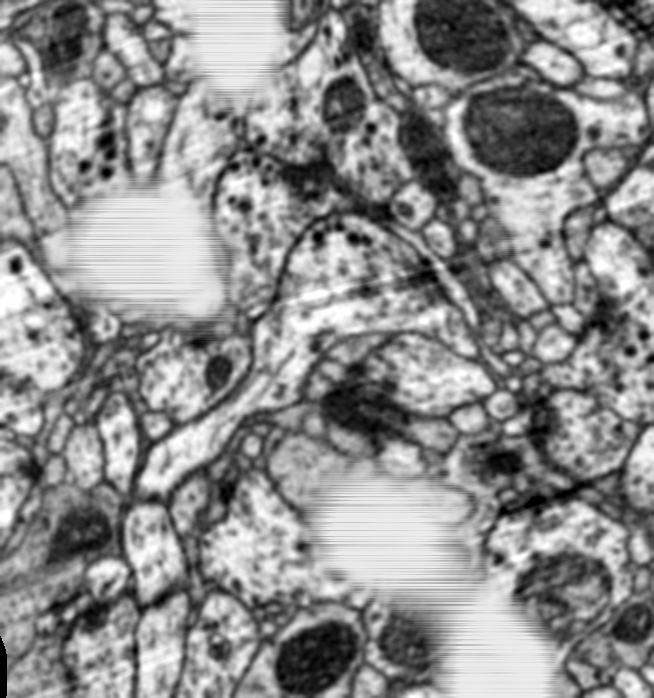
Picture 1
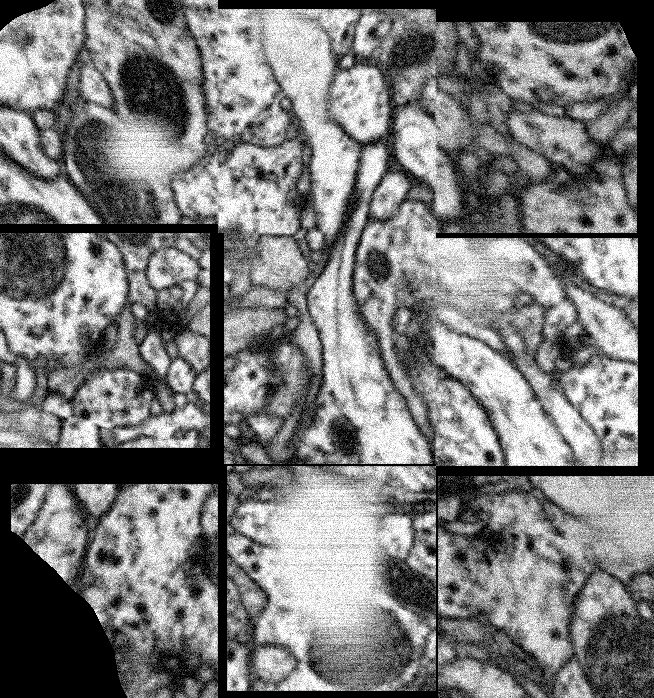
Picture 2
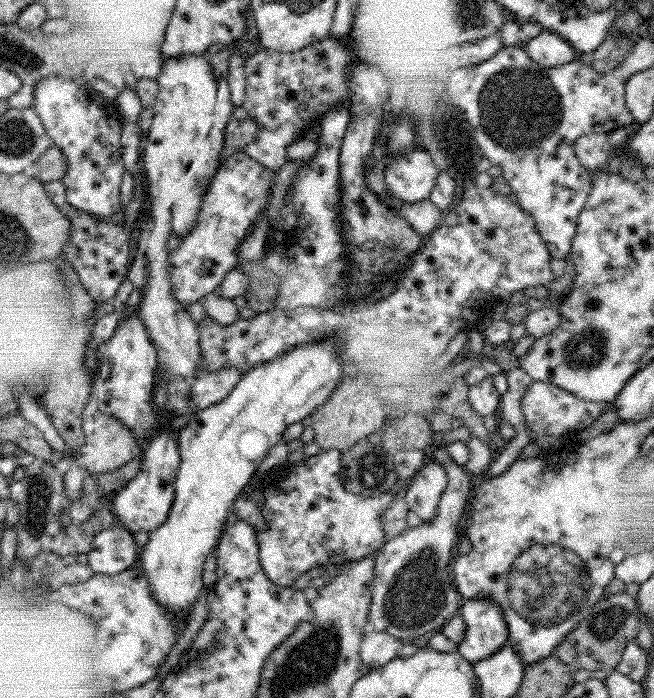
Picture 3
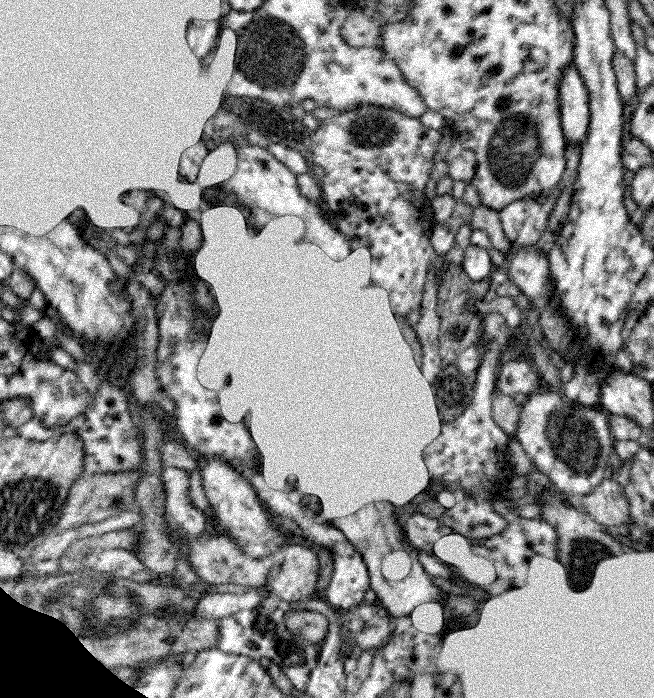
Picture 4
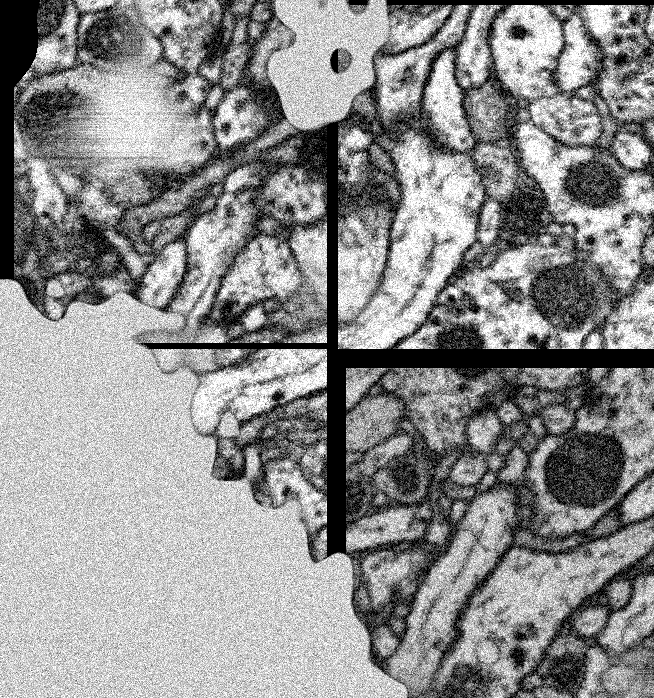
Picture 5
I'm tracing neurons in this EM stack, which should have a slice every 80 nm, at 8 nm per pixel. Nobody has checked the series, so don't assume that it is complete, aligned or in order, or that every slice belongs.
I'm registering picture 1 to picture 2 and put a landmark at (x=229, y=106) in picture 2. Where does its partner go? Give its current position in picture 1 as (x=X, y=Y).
(x=237, y=651)

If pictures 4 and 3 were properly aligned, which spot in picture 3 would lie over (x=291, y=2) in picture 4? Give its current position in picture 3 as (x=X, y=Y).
(x=573, y=90)

